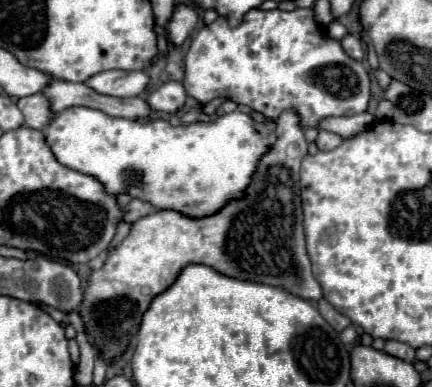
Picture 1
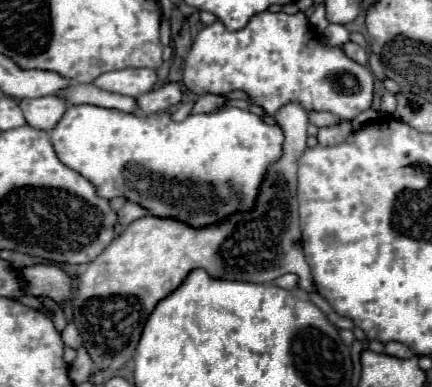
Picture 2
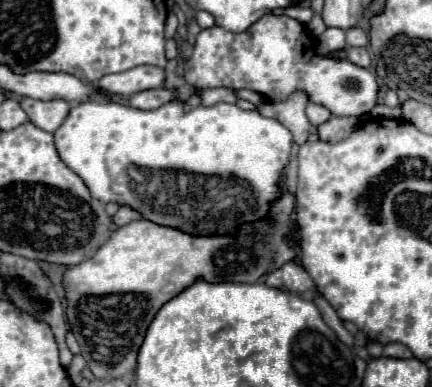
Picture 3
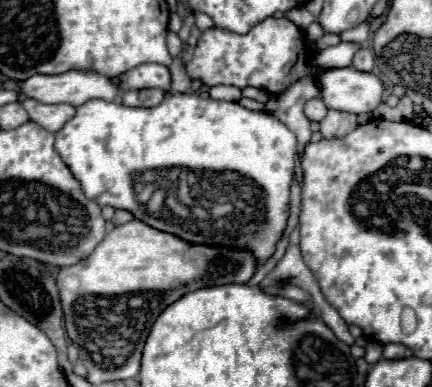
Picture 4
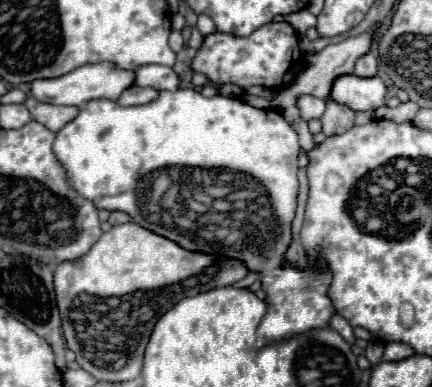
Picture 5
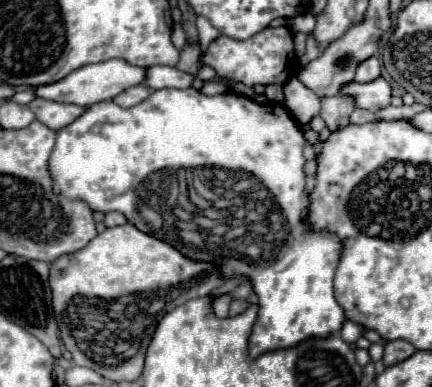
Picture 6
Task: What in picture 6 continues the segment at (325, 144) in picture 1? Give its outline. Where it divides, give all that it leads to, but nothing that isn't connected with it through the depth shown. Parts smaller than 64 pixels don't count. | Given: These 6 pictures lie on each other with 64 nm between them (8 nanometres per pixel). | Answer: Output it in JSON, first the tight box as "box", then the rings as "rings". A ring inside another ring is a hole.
{"box":[320,94,354,132],"rings":[[[336,94],[336,96],[324,96],[322,98],[322,108],[320,108],[320,116],[326,120],[326,126],[336,132],[344,126],[350,124],[350,114],[354,110],[354,100],[352,96],[344,96],[344,94]]]}

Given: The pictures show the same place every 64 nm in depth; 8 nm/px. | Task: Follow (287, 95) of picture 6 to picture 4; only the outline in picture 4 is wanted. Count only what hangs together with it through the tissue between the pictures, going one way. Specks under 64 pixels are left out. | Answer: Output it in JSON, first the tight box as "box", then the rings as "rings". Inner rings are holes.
{"box":[304,98,328,122],"rings":[[[312,98],[312,100],[308,100],[304,104],[304,114],[308,116],[308,120],[320,122],[326,116],[326,112],[328,112],[328,108],[326,108],[326,104],[320,98]]]}

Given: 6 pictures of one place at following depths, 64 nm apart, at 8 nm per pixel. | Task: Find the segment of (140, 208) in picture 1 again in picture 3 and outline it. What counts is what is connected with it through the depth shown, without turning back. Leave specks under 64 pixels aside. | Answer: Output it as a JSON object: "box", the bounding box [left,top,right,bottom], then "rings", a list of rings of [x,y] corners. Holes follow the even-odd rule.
{"box":[114,206,142,226],"rings":[[[120,206],[120,210],[114,214],[114,224],[116,226],[124,226],[124,224],[128,224],[128,222],[132,222],[132,220],[140,220],[142,216],[136,212],[136,210],[132,210],[132,208],[128,208],[128,206]]]}

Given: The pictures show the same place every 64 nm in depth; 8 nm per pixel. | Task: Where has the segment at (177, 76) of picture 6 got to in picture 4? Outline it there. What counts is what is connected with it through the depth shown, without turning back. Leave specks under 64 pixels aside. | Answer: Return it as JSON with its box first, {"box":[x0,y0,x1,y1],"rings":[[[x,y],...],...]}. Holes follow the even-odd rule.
{"box":[116,64,172,90],"rings":[[[142,64],[136,66],[122,76],[116,78],[122,84],[122,90],[140,90],[140,88],[160,88],[160,90],[170,90],[172,78],[168,66],[162,64]]]}

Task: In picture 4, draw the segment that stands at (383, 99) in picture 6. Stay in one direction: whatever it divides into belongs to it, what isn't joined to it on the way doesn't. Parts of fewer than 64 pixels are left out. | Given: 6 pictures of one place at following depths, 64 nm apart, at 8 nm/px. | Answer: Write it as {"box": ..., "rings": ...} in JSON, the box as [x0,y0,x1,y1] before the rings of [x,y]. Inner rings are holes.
{"box":[318,68,384,114],"rings":[[[356,68],[326,70],[318,76],[322,100],[328,108],[362,114],[374,112],[384,94],[384,86],[372,72],[358,72]]]}

